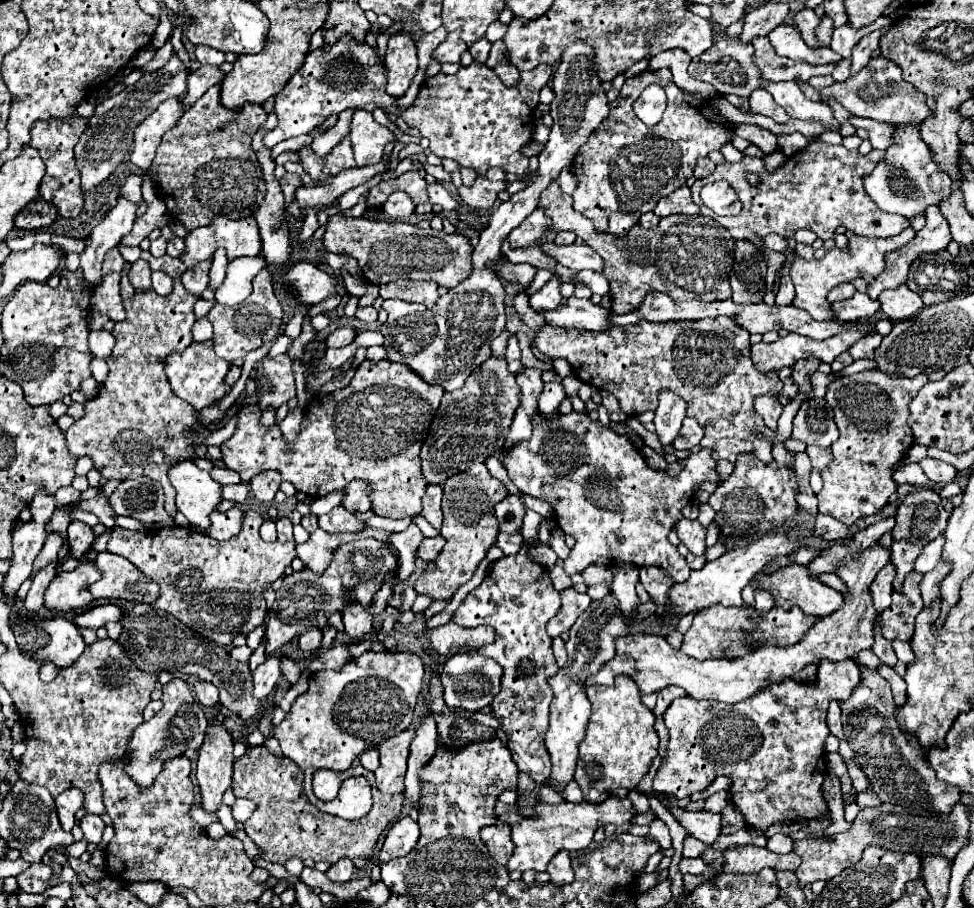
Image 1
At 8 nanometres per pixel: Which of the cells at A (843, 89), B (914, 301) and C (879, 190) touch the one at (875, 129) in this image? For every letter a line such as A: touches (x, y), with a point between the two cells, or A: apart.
A: touches (874, 120)
B: apart
C: touches (892, 137)

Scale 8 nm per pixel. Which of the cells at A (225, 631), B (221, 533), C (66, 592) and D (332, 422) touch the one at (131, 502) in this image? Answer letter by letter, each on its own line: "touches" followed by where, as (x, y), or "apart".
A: touches (167, 526)
B: apart
C: apart
D: apart

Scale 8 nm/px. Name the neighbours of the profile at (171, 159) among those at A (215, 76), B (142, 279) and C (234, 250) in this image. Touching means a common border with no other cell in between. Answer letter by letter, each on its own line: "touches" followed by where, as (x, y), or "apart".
A: touches (202, 95)
B: apart
C: touches (219, 216)

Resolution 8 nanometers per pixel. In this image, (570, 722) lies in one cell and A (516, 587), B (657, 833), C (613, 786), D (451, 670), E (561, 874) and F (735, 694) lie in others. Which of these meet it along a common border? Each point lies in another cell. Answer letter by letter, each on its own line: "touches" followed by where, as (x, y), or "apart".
A: touches (548, 722)
B: apart
C: touches (584, 730)
D: apart
E: apart
F: touches (609, 660)

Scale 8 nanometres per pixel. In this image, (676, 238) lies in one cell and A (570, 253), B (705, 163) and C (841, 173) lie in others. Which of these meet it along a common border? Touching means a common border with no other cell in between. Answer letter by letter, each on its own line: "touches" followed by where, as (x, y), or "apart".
A: touches (597, 253)
B: apart
C: touches (725, 229)

